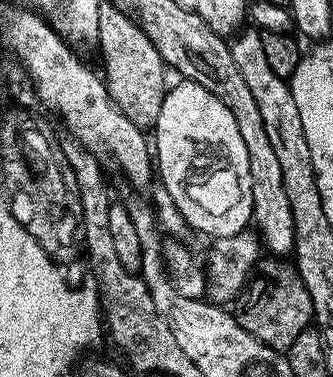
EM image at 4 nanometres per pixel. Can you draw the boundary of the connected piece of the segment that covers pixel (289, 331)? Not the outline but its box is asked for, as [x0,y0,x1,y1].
[237,257,315,349]

